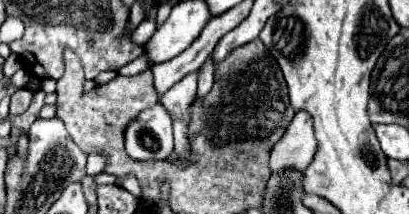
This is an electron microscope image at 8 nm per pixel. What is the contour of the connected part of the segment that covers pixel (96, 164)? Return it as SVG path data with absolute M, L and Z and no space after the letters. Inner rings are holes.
M90 154L88 156L88 168L86 168L86 172L88 174L100 174L102 172L102 168L104 168L104 164L106 164L106 160L102 158L102 156L98 156L98 154Z

